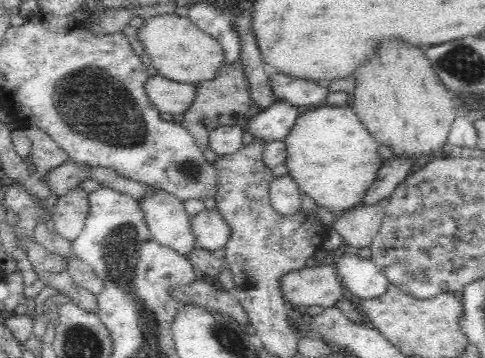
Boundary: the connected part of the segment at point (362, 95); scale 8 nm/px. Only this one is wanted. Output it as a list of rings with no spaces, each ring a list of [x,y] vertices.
[[[399,40],[384,41],[376,49],[376,53],[364,63],[364,67],[356,69],[354,77],[356,80],[354,111],[364,128],[372,134],[380,146],[390,148],[396,159],[402,158],[402,160],[417,162],[413,169],[419,166],[422,159],[443,157],[442,151],[448,144],[447,138],[460,112],[457,110],[454,93],[450,92],[434,73],[430,62],[423,54],[423,47]]]

